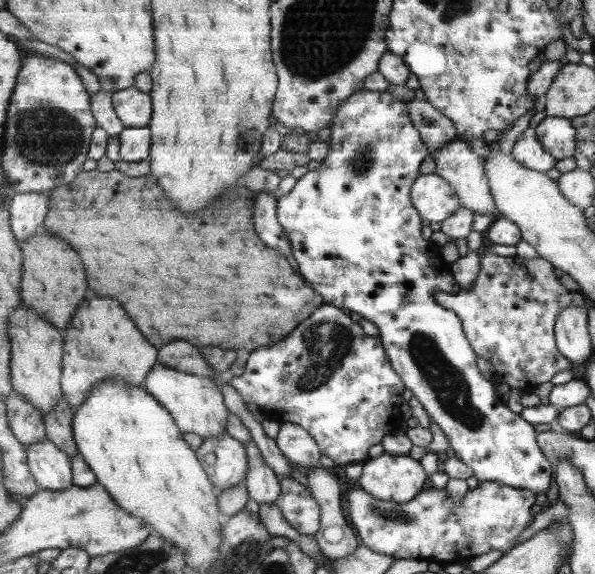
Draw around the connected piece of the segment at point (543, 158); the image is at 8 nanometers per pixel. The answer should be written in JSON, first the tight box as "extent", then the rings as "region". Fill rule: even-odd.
{"extent":[509,127,556,174],"region":[[[529,127],[519,135],[509,154],[527,169],[533,169],[543,174],[556,163],[555,158],[542,148],[534,129]]]}

